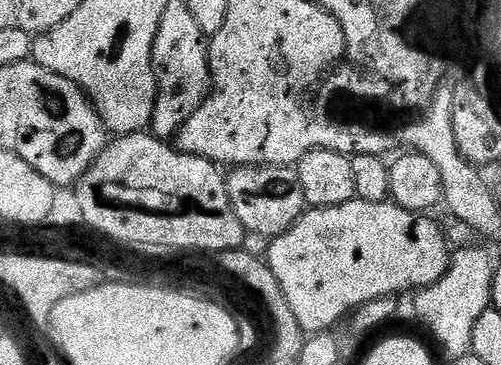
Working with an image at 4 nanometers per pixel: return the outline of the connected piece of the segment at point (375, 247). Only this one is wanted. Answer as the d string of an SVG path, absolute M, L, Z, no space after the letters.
M355 197L351 202L338 204L337 206L318 206L305 209L304 214L288 229L286 233L277 238L271 239L268 244L268 257L266 259L269 268L274 272L286 300L290 304L290 312L294 312L294 320L304 329L305 335L311 336L323 334L331 331L336 321L345 314L351 315L358 306L365 305L368 301L374 301L375 298L390 297L392 295L403 295L403 290L413 288L423 288L433 285L447 271L450 257L450 247L448 239L444 237L439 221L431 222L431 217L424 214L415 214L406 208L396 205L389 200L387 202L367 202L361 198Z

